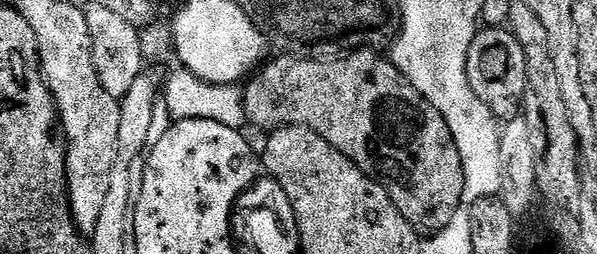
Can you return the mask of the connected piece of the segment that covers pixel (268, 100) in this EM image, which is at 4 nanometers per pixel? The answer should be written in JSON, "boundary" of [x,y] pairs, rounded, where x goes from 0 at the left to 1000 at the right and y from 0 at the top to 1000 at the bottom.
{"boundary":[[[605,197],[601,205],[586,205],[580,220],[568,228],[504,228],[496,213],[476,213],[482,220],[469,220],[464,236],[451,232],[414,319],[415,346],[409,366],[409,445],[417,492],[424,488],[429,504],[449,504],[447,512],[461,512],[464,504],[484,504],[489,488],[508,488],[509,500],[526,512],[539,543],[546,543],[546,559],[553,559],[553,575],[559,575],[575,614],[585,614],[606,665],[615,677],[625,709],[643,728],[647,752],[653,764],[653,780],[660,795],[660,811],[667,811],[670,839],[690,878],[690,894],[710,921],[729,921],[742,913],[745,898],[759,894],[760,870],[765,862],[764,831],[769,827],[771,803],[777,787],[777,673],[774,669],[774,622],[764,587],[760,543],[754,528],[754,512],[747,496],[747,480],[740,465],[740,449],[719,394],[707,370],[700,370],[700,354],[693,354],[693,339],[678,307],[657,248],[655,232],[643,236],[635,201]]]}

